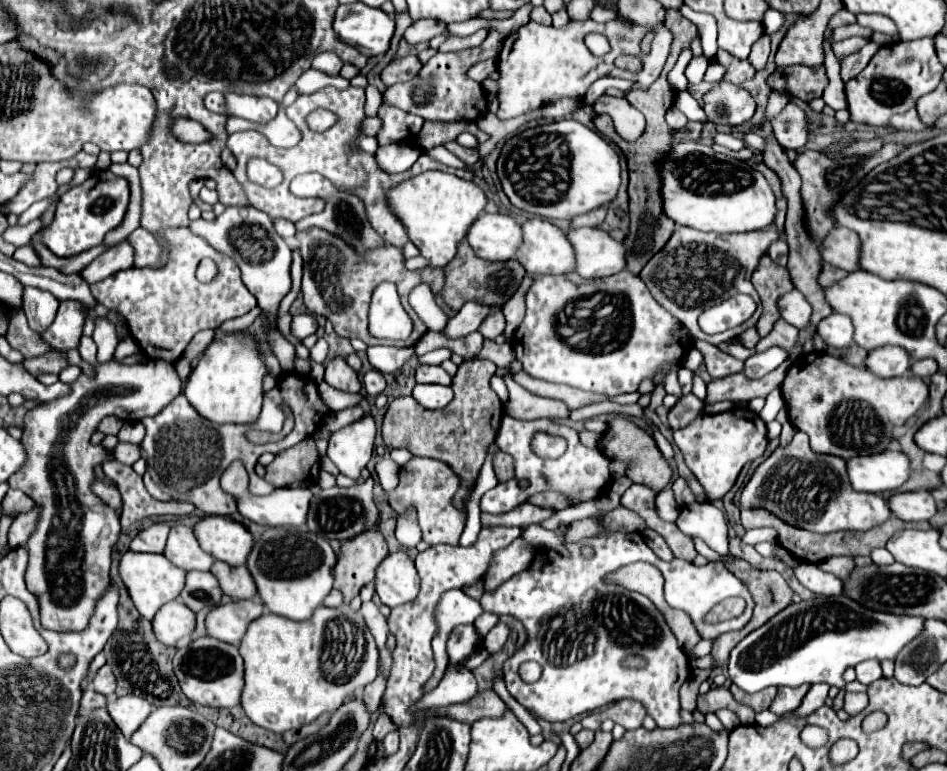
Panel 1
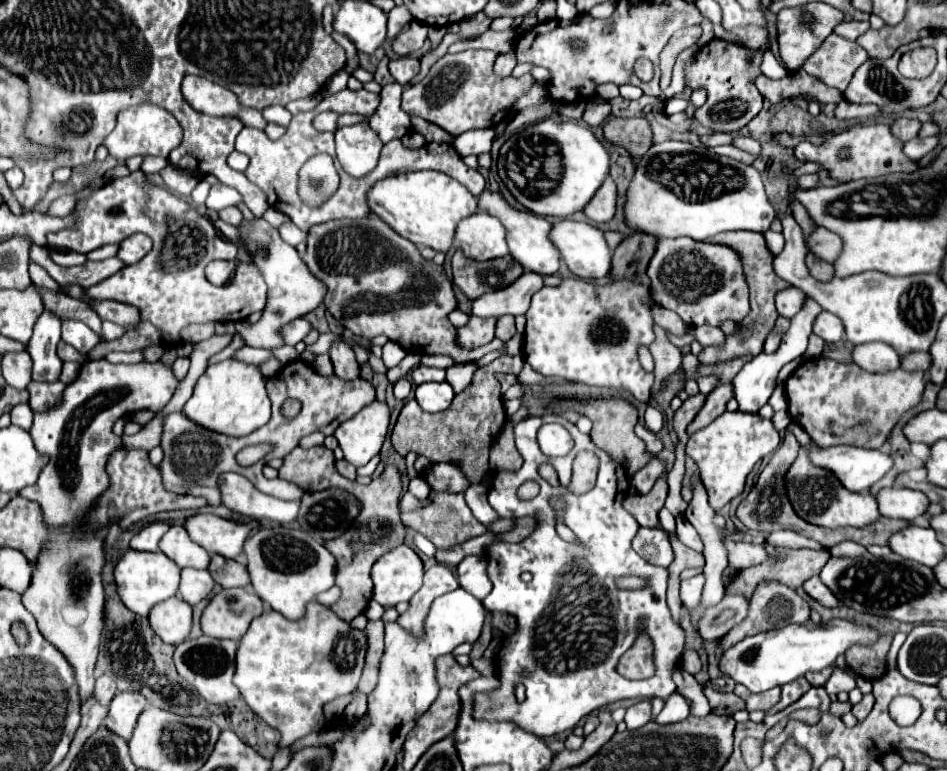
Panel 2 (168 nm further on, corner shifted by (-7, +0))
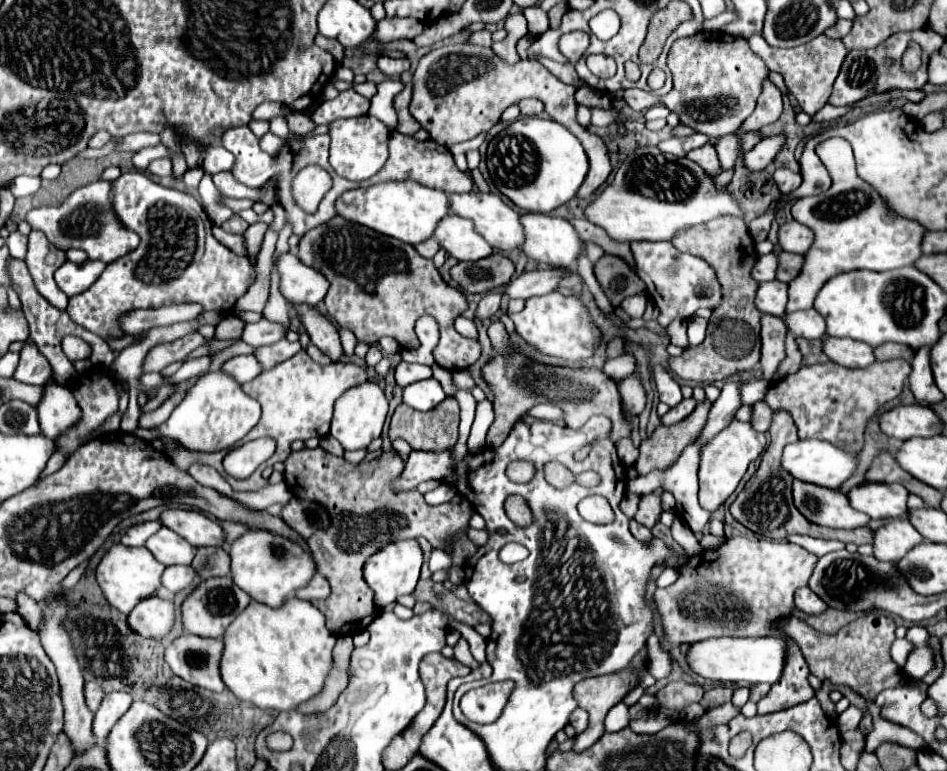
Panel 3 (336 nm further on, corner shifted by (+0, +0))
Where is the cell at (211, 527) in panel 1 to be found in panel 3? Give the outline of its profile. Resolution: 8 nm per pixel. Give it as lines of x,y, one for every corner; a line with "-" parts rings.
171,508
161,514
161,524
177,532
191,546
223,546
225,532
221,524
193,508

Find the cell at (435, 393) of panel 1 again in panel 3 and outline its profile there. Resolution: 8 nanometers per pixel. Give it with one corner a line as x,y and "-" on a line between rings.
435,378
419,380
419,382
413,382
407,388
403,388
403,402
421,412
435,408
445,398
447,398
447,394
443,392
441,384

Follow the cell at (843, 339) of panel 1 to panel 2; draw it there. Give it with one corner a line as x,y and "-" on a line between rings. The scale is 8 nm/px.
820,312
816,316
812,332
816,336
820,336
824,342
838,342
844,338
844,326
842,326
840,318
836,318
830,312

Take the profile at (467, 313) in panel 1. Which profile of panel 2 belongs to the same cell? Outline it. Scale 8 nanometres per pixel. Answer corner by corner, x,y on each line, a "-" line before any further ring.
526,272
520,276
520,282
512,282
506,290
488,292
474,300
472,312
480,318
504,316
504,314
524,314
530,308
530,298
544,286
544,280
536,272

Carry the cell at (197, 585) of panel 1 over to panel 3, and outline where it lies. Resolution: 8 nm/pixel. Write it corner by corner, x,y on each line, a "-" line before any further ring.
167,566
163,572
163,586
171,594
177,594
189,588
193,580
195,580
195,570
191,566

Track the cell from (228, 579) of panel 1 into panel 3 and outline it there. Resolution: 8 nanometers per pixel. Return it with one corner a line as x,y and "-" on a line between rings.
197,548
197,554
191,566
203,580
215,578
215,576
227,576
229,554
223,548

